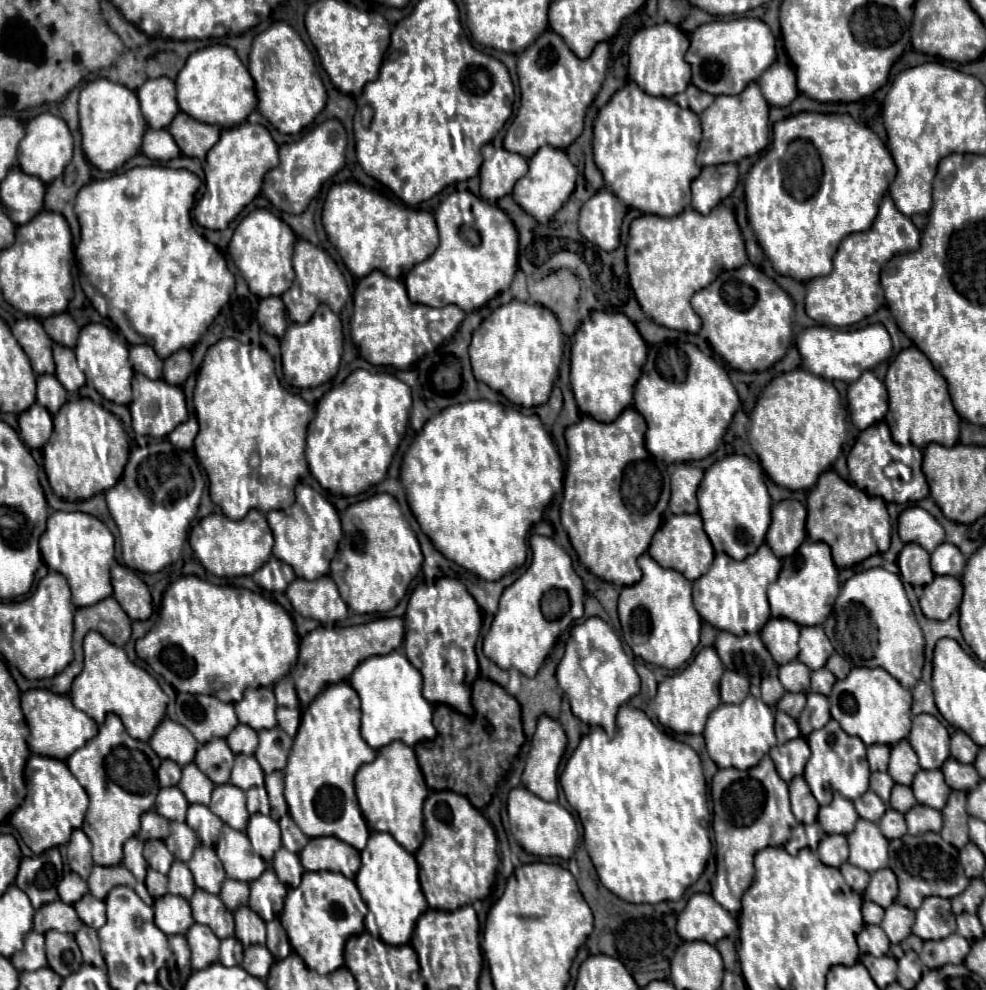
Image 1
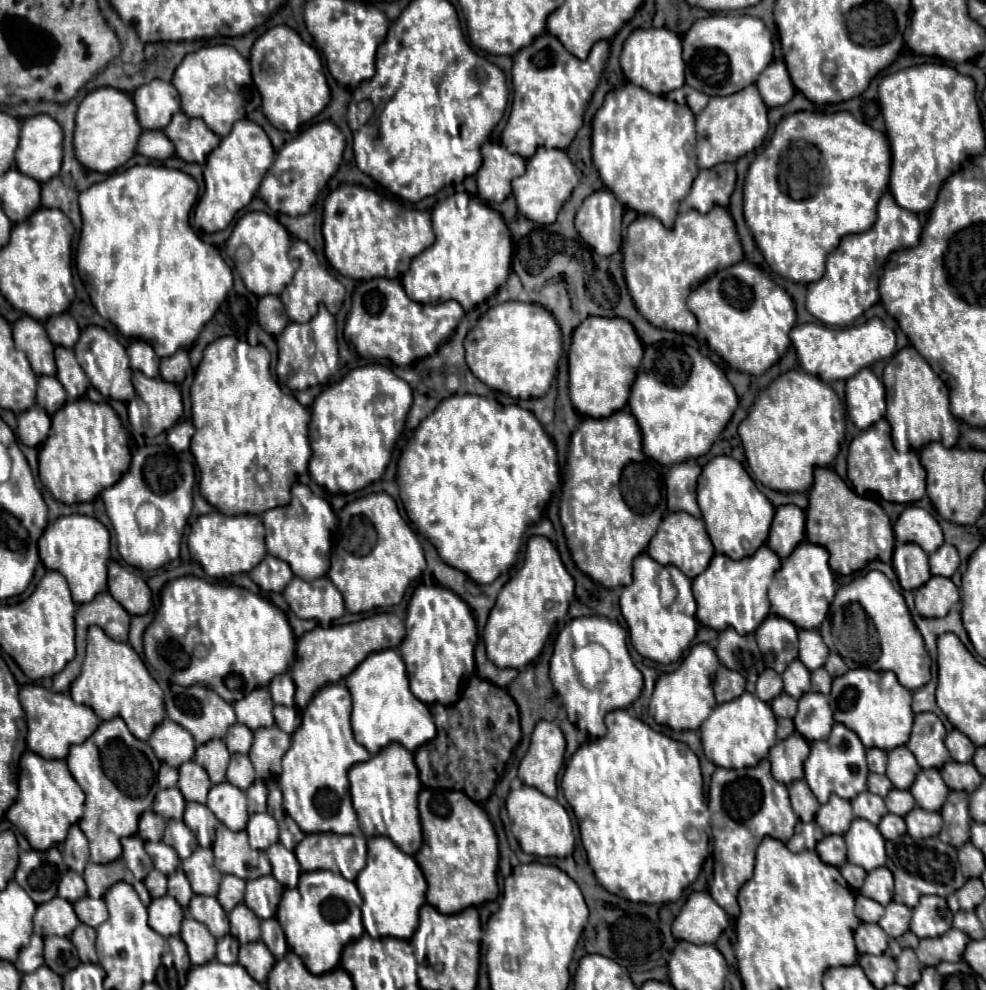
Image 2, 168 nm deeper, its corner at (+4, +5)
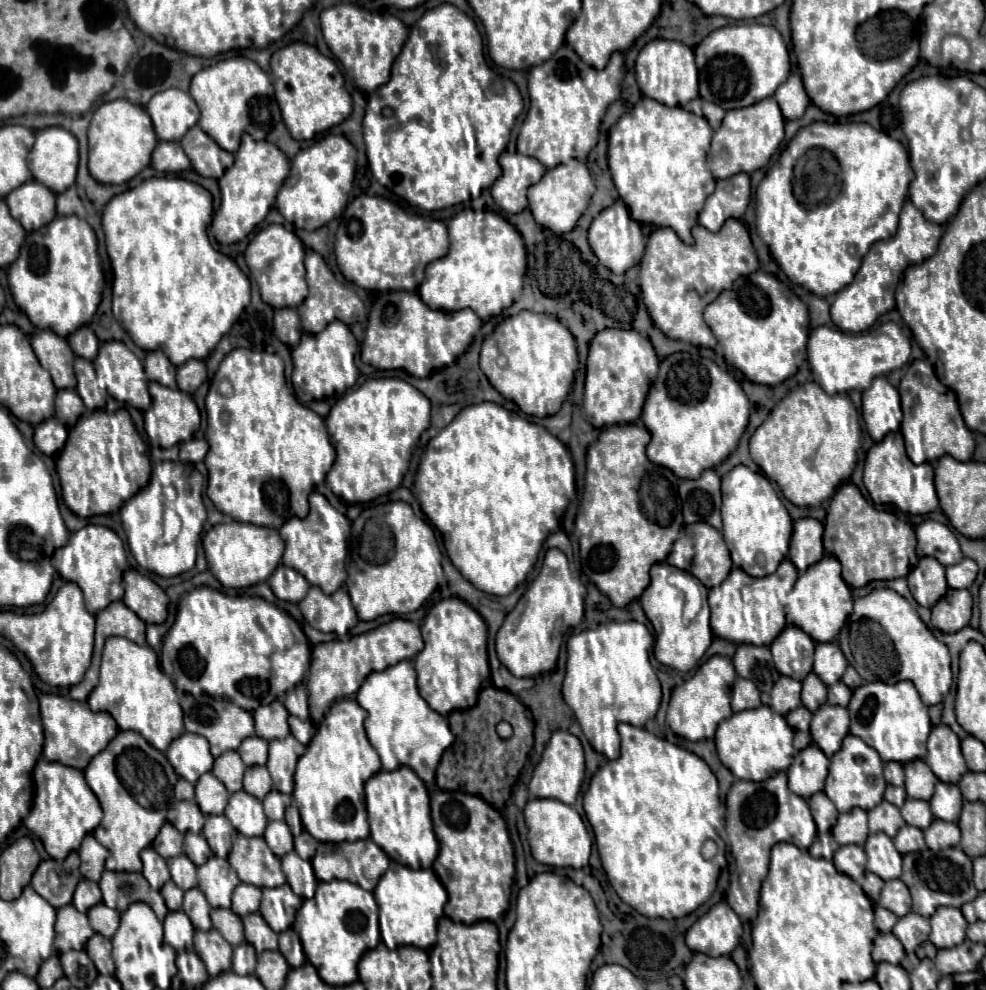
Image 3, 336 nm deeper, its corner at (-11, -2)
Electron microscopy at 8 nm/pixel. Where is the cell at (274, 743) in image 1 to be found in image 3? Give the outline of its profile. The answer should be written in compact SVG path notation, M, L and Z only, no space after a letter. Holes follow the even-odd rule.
M286 736L284 740L270 742L270 756L268 756L266 768L278 792L292 794L296 764L304 752L306 752L306 746L302 746L294 736Z

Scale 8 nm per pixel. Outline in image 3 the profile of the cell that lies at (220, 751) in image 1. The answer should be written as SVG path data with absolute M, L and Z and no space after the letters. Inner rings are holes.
M224 752L224 756L218 756L214 760L212 774L226 786L230 794L242 790L242 778L244 778L244 762L240 760L238 752Z

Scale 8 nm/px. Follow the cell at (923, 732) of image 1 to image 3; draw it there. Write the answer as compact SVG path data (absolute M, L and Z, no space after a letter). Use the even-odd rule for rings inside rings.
M934 726L928 738L928 754L924 762L936 772L938 780L956 784L966 772L966 764L960 752L960 740L948 726Z

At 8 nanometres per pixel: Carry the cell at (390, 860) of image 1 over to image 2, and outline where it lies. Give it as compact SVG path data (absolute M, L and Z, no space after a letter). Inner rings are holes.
M369 837L367 839L367 865L355 879L357 889L363 897L361 906L365 931L372 938L395 937L411 939L417 927L417 913L425 903L425 877L417 861L403 853L389 837Z

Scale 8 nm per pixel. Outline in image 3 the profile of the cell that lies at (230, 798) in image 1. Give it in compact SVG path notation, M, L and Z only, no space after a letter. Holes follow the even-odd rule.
M240 790L234 792L228 800L228 808L224 810L224 816L232 822L232 826L242 836L262 836L264 828L268 824L268 818L262 810L262 802L254 796L248 796L248 792Z

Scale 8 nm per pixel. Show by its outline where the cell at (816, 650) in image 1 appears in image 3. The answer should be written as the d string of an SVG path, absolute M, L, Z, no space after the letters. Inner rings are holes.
M816 644L816 654L814 654L814 672L824 680L824 684L832 686L840 682L848 662L840 650L838 644Z

